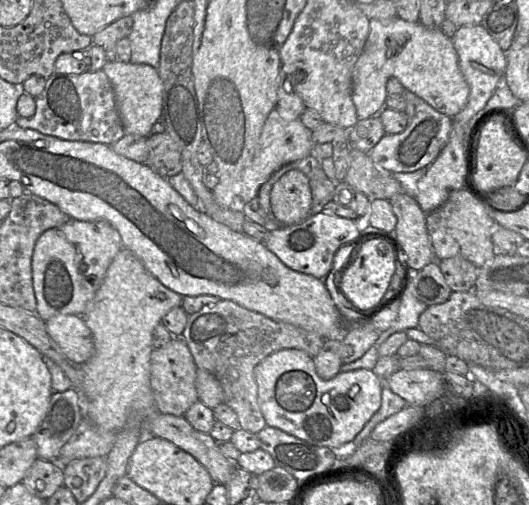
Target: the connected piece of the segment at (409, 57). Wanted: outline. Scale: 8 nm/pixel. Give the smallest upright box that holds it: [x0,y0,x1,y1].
[352,17,470,120]

